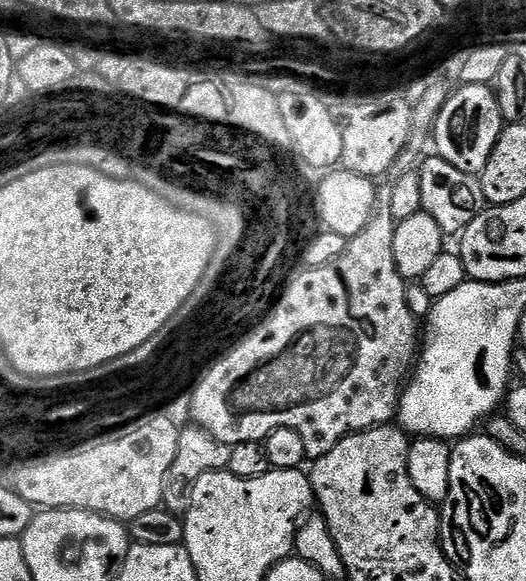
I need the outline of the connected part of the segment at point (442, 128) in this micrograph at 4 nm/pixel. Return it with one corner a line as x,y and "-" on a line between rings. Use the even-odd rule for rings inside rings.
487,84
462,85
458,89
449,92
440,117
434,122
432,147
434,143
433,150
448,161
448,165
456,165
456,169
464,169
469,175
481,176
504,126
498,96
495,88

